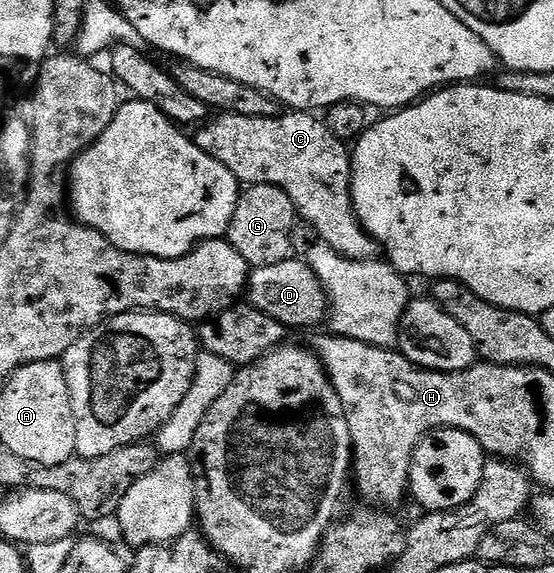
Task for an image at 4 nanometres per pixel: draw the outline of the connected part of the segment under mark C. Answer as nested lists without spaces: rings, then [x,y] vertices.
[[[291,111],[273,117],[241,117],[219,113],[196,131],[195,144],[209,157],[221,161],[240,184],[273,185],[289,193],[298,218],[313,225],[316,236],[337,253],[359,262],[380,258],[379,244],[361,225],[353,205],[352,152],[318,114]]]

